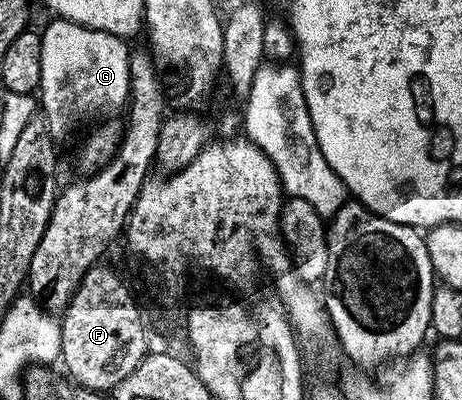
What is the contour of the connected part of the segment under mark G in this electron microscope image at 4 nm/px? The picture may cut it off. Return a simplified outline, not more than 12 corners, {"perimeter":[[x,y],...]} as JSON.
{"perimeter":[[41,30],[40,113],[55,142],[130,99],[131,46]]}

